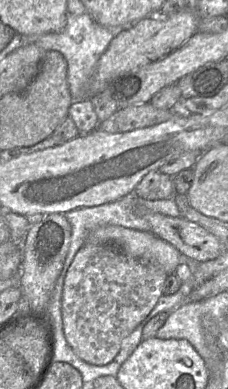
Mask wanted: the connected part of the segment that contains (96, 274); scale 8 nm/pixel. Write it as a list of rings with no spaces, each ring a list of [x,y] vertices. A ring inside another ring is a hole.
[[[84,244],[68,268],[61,300],[63,331],[74,353],[89,364],[103,366],[110,363],[118,354],[122,341],[155,307],[163,295],[168,276],[163,269],[132,258],[115,246]]]

